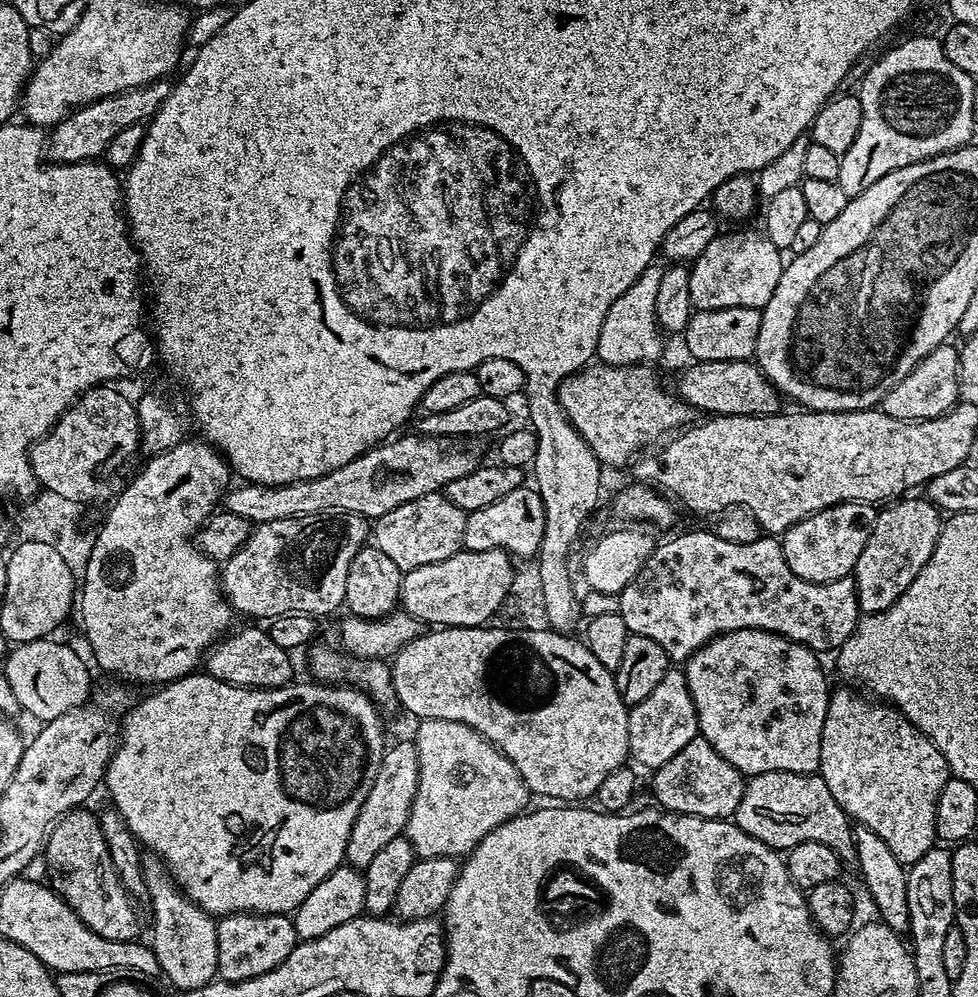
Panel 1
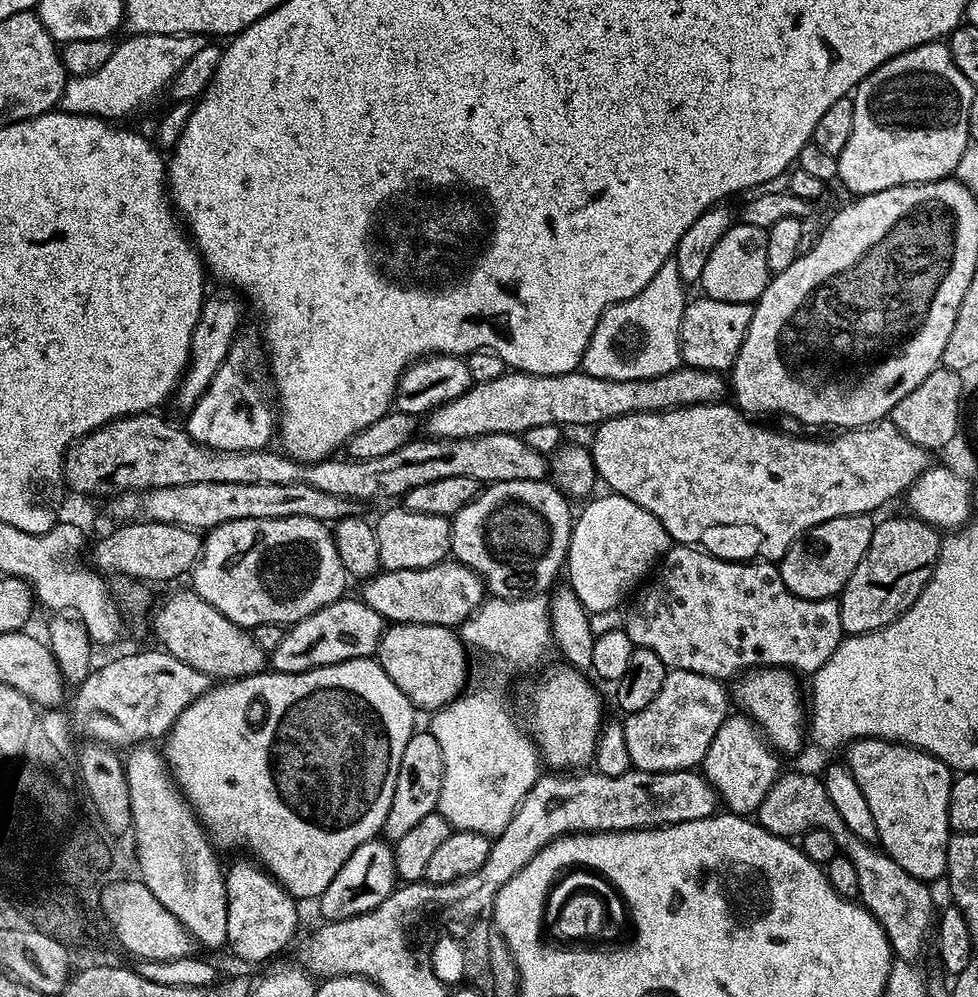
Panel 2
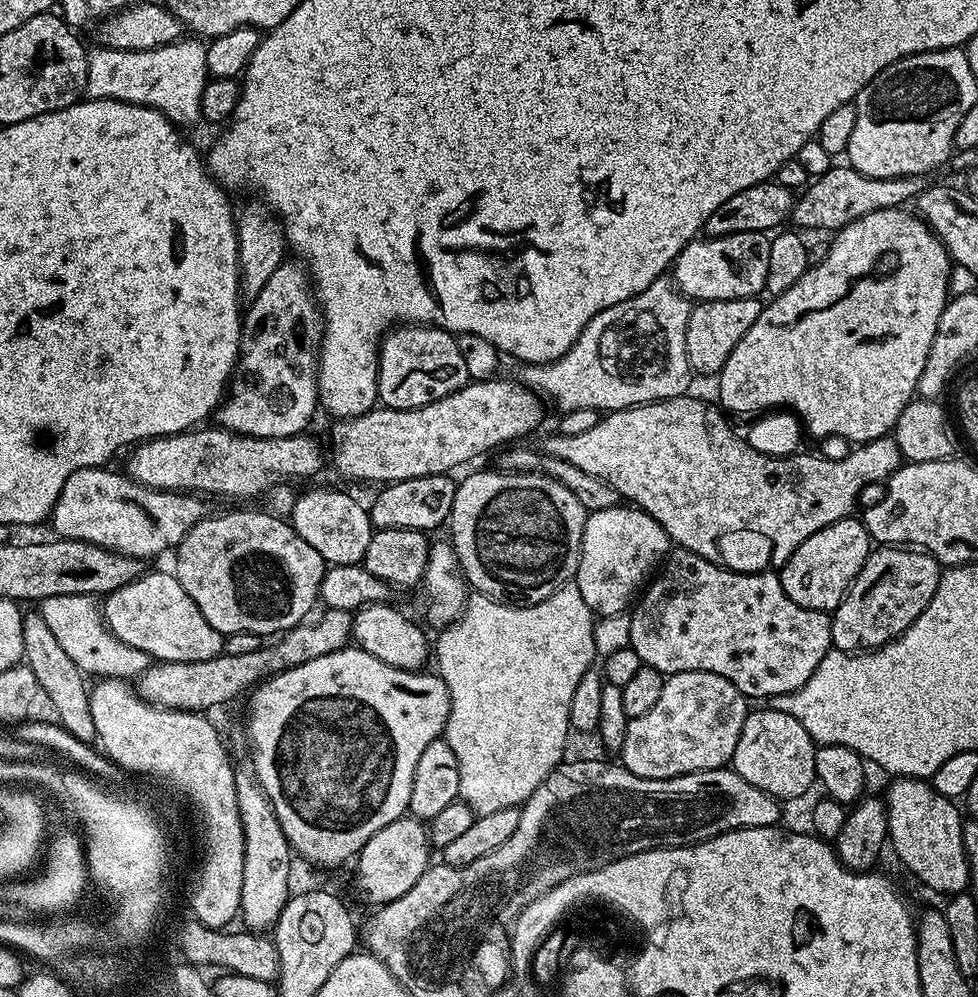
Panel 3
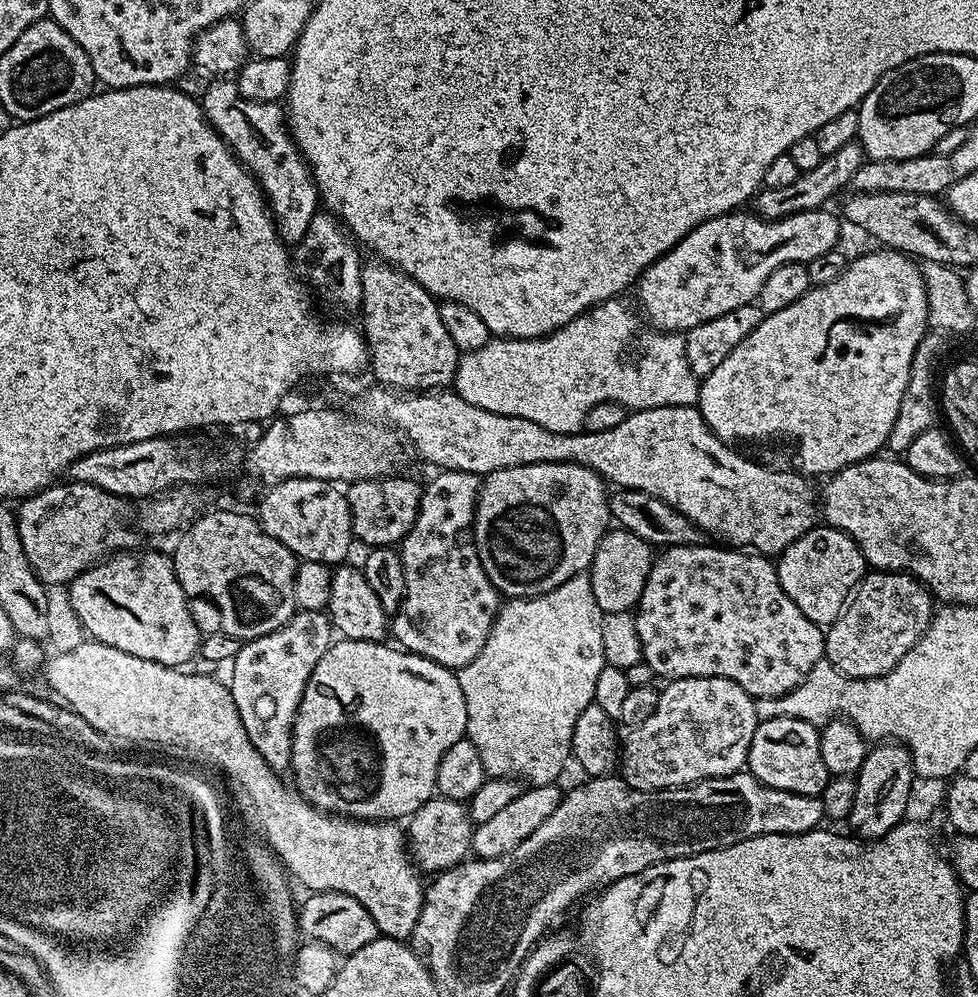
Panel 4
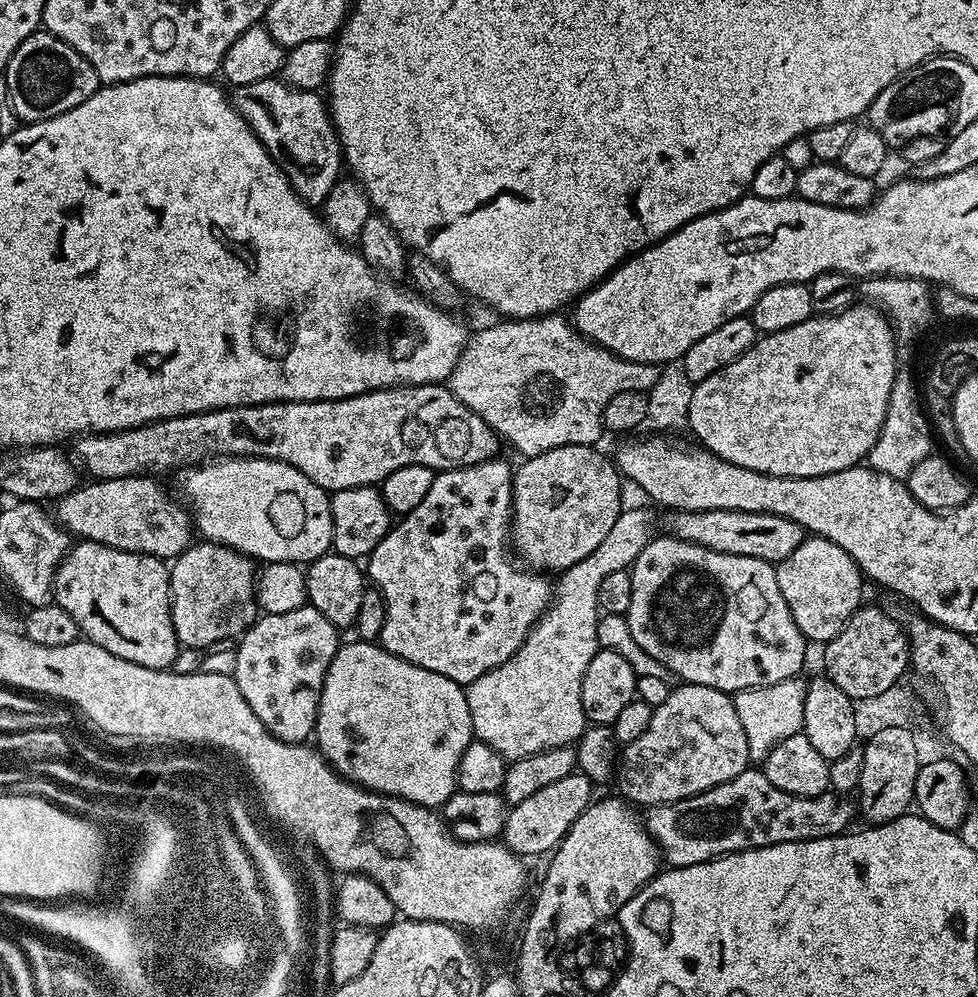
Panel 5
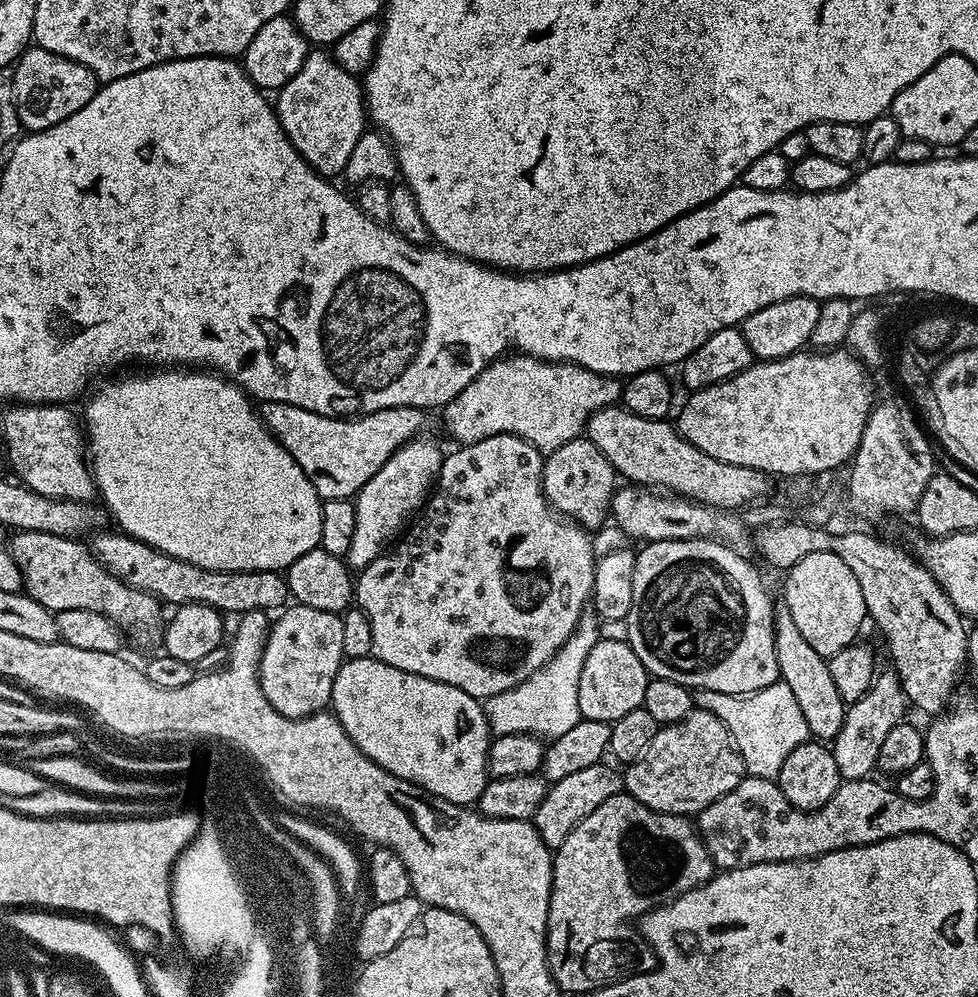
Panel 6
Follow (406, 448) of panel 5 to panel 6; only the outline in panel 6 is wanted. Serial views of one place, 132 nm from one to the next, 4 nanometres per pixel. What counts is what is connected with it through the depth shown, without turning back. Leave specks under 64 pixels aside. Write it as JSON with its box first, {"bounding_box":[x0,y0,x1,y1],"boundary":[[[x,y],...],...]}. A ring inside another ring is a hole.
{"bounding_box":[4,402,425,501],"boundary":[[[264,402],[259,405],[260,419],[272,437],[302,466],[302,474],[310,478],[314,490],[319,494],[321,501],[325,500],[352,500],[356,493],[382,470],[382,466],[404,444],[417,439],[424,428],[425,413],[418,408],[387,408],[371,412],[365,416],[355,418],[341,418],[338,416],[323,416],[314,414],[310,410],[302,410],[302,406],[290,406],[278,402]],[[17,403],[4,416],[4,448],[8,451],[8,464],[16,471],[15,479],[31,492],[49,496],[55,500],[91,501],[94,481],[86,459],[86,436],[81,425],[72,418],[71,407],[63,404]]]}

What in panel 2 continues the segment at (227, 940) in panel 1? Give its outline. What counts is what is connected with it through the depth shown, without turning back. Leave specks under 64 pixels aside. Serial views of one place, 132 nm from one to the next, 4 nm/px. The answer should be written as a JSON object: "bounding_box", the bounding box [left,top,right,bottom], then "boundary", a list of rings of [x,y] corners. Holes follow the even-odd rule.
{"bounding_box":[224,863,300,964],"boundary":[[[259,863],[227,865],[224,873],[226,886],[227,951],[232,951],[248,964],[260,964],[276,956],[296,936],[300,912],[296,897],[290,895]]]}

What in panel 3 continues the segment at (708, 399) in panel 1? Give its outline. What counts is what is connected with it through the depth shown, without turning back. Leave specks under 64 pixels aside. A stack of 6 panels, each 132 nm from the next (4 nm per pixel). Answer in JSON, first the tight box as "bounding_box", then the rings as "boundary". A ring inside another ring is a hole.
{"bounding_box":[330,378,544,482],"boundary":[[[493,378],[491,380],[477,380],[469,382],[464,387],[459,388],[454,394],[446,394],[446,398],[438,398],[438,402],[430,402],[426,406],[418,406],[417,408],[386,408],[377,406],[371,412],[362,414],[361,416],[351,417],[347,423],[340,422],[336,429],[332,432],[332,452],[330,448],[330,464],[337,468],[342,475],[348,480],[380,480],[379,482],[391,482],[394,480],[405,480],[406,478],[422,478],[423,476],[443,476],[451,473],[451,468],[456,468],[459,464],[468,464],[475,456],[480,456],[483,452],[488,452],[491,448],[495,450],[503,449],[511,442],[518,442],[522,436],[528,436],[540,423],[544,420],[544,404],[537,393],[530,388],[525,388],[523,383],[512,380],[500,380],[501,378]]]}

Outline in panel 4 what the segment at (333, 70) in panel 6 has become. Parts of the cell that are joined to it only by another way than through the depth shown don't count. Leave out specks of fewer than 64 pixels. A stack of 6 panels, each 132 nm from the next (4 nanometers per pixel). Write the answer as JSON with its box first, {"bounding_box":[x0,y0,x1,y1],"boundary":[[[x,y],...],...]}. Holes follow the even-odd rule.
{"bounding_box":[199,78,322,246],"boundary":[[[216,78],[211,82],[213,84],[205,90],[204,96],[199,97],[208,124],[228,143],[237,160],[260,185],[268,210],[276,221],[276,233],[280,239],[288,246],[299,244],[310,226],[310,218],[314,218],[322,201],[311,167],[288,130],[285,109],[276,102],[243,97],[231,79]]]}

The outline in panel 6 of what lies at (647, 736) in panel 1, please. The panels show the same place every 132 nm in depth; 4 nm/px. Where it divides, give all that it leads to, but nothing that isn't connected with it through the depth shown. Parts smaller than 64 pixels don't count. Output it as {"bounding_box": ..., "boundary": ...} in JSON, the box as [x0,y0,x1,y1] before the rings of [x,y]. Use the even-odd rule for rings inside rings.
{"bounding_box":[622,710,745,817],"boundary":[[[693,710],[673,724],[665,724],[654,734],[646,754],[622,772],[624,791],[642,806],[675,816],[691,817],[710,806],[722,794],[730,794],[745,778],[744,759],[732,743],[730,730],[709,712]]]}

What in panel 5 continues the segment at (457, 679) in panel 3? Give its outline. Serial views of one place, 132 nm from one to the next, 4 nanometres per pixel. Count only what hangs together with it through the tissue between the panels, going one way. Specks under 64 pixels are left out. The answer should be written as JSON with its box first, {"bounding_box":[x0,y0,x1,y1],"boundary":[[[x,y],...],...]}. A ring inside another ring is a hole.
{"bounding_box":[466,507,653,761],"boundary":[[[625,507],[610,526],[594,554],[574,562],[559,573],[554,599],[547,612],[528,631],[522,646],[502,666],[482,674],[466,688],[472,735],[486,742],[505,761],[521,760],[547,748],[566,748],[577,743],[586,729],[582,710],[582,678],[590,658],[598,651],[596,635],[602,615],[598,586],[610,574],[625,571],[653,539],[652,516],[644,508]]]}

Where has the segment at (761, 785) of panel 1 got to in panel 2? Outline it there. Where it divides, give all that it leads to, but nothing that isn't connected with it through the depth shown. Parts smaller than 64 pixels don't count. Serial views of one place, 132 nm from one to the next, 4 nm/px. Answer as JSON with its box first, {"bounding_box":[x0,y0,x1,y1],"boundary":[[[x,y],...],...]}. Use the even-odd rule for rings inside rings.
{"bounding_box":[754,771,934,962],"boundary":[[[785,771],[776,779],[774,786],[770,786],[766,798],[762,798],[762,802],[759,808],[756,809],[754,816],[762,827],[770,830],[770,834],[778,834],[785,838],[799,838],[811,828],[826,830],[826,834],[830,834],[834,838],[839,855],[845,856],[854,866],[854,871],[858,873],[859,903],[863,904],[864,909],[882,926],[882,930],[892,947],[893,957],[900,962],[919,961],[919,956],[924,952],[924,943],[927,940],[929,943],[930,933],[934,928],[932,892],[928,889],[931,887],[925,881],[906,874],[906,870],[902,870],[902,866],[898,866],[898,862],[894,862],[894,858],[890,858],[879,847],[873,846],[869,841],[858,838],[854,834],[850,834],[846,822],[842,822],[838,810],[834,810],[834,802],[830,802],[830,794],[826,794],[826,786],[819,775],[811,776],[808,772]]]}

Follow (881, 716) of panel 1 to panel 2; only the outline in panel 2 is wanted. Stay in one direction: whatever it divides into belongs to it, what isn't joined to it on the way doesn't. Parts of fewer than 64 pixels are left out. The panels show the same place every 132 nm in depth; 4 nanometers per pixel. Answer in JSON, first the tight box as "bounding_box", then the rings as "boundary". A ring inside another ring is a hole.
{"bounding_box":[846,740,954,882],"boundary":[[[854,740],[847,745],[846,763],[878,826],[879,847],[906,874],[933,882],[947,873],[946,846],[950,835],[948,807],[954,779],[953,769],[936,756],[890,740]]]}

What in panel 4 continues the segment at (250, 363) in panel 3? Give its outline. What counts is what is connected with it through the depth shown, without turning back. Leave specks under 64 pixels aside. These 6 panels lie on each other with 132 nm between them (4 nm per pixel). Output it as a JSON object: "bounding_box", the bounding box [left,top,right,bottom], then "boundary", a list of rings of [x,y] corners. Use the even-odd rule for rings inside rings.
{"bounding_box":[294,210,364,314],"boundary":[[[317,210],[314,218],[310,218],[306,234],[300,239],[300,243],[295,245],[294,268],[309,285],[324,284],[330,303],[356,314],[360,312],[364,289],[359,251],[361,252],[361,249],[352,239],[352,233],[341,224],[339,216],[327,210]]]}

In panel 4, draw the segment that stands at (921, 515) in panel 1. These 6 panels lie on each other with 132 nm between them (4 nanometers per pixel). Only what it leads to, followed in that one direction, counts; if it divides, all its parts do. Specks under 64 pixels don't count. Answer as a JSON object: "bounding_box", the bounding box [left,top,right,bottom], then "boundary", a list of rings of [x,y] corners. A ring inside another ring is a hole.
{"bounding_box":[824,570,934,680],"boundary":[[[872,570],[860,581],[837,620],[827,625],[824,655],[843,676],[869,680],[884,676],[918,642],[934,615],[934,597],[909,572]]]}

